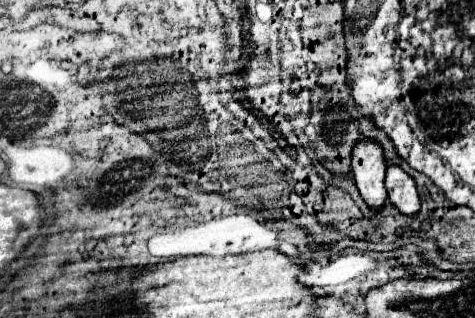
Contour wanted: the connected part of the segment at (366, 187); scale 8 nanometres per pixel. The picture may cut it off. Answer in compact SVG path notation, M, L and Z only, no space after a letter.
M359 140L353 150L353 178L359 188L361 198L365 204L379 212L387 204L387 190L385 190L385 160L383 150L375 142Z

